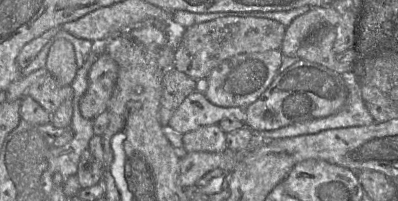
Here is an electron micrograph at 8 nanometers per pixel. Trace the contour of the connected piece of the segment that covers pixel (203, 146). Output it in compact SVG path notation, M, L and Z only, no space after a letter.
M218 124L202 126L182 135L183 152L220 153L227 150L226 133Z

